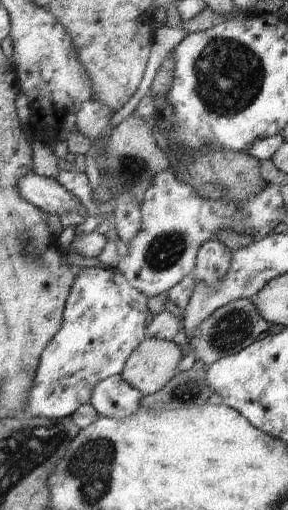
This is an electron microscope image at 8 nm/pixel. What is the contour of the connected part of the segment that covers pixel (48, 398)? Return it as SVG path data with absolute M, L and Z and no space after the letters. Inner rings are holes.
M81 268L74 277L64 307L62 326L41 354L28 393L28 402L23 406L24 413L49 419L70 416L83 404L90 402L92 389L97 383L105 378L121 374L131 353L146 338L145 323L150 313L147 309L148 298L138 289L131 287L117 268Z

